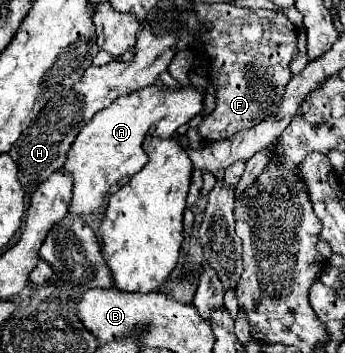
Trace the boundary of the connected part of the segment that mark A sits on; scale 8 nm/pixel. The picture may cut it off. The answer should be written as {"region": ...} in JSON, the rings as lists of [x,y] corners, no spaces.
{"region":[[[156,81],[150,87],[144,87],[140,93],[132,93],[116,99],[110,107],[98,111],[92,121],[88,121],[74,145],[66,153],[66,163],[62,173],[72,175],[74,179],[74,197],[70,203],[70,215],[90,215],[104,205],[108,189],[122,181],[124,177],[134,175],[146,163],[146,153],[142,151],[142,141],[152,129],[160,137],[172,137],[176,129],[188,123],[194,115],[202,111],[202,89],[182,87],[172,89]]]}

